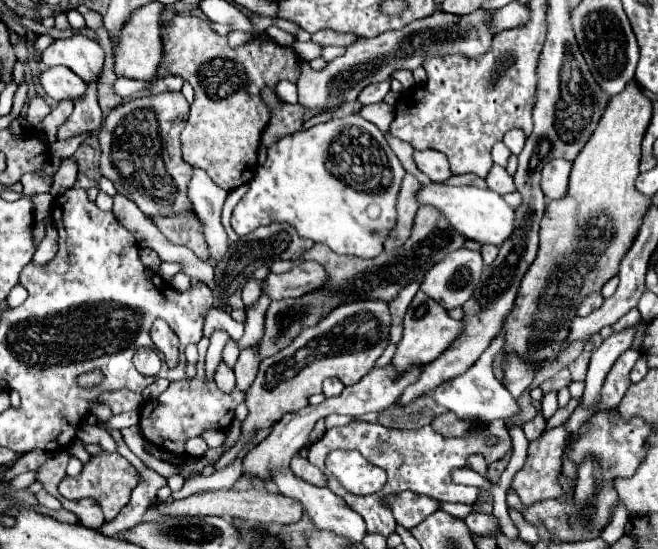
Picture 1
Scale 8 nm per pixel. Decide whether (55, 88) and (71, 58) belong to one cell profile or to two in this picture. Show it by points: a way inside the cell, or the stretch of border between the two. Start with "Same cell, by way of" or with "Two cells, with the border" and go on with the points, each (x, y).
Two cells, with the border (44, 68), (58, 66), (69, 68), (74, 74), (80, 76), (87, 85)

